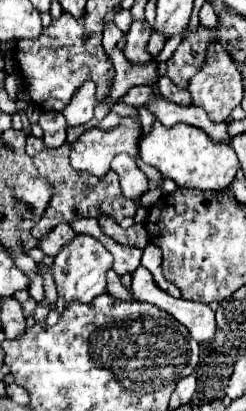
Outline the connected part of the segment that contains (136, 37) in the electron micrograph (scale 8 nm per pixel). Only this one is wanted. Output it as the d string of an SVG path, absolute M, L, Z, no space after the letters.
M134 20L130 26L130 32L126 34L126 50L124 56L132 62L132 64L144 64L150 60L148 52L146 52L146 44L150 40L152 34L152 26L146 20Z

